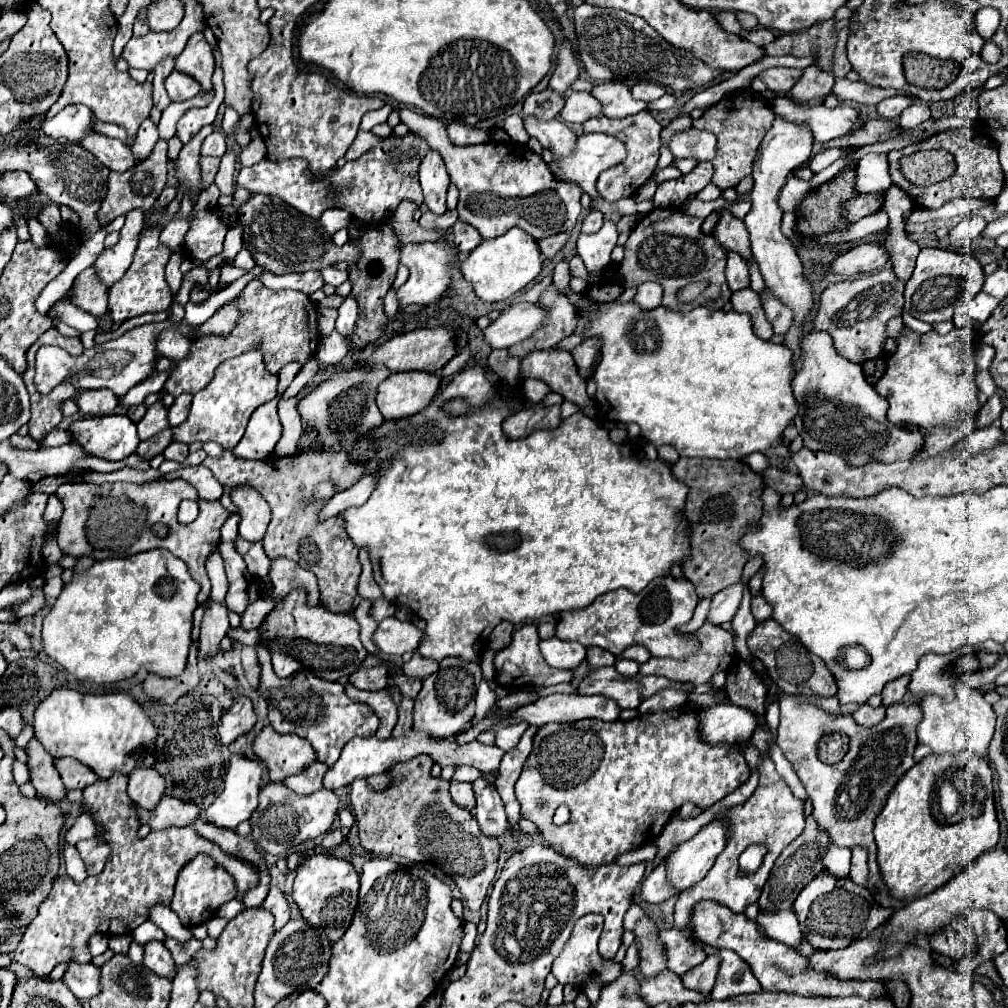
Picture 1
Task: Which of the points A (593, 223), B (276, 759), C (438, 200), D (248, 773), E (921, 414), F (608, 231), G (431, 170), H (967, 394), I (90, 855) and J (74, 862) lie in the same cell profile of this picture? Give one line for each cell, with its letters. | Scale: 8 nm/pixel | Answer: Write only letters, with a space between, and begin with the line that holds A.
A
B
C G
D
E H
F
I
J

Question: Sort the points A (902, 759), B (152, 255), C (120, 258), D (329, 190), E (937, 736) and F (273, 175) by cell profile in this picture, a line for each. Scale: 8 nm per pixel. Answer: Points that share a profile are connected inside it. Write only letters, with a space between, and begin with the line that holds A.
A
B
C
D F
E

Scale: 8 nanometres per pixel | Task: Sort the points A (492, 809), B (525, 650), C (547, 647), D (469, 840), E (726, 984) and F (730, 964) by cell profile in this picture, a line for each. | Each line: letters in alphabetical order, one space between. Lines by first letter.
A
B
C
D
E F

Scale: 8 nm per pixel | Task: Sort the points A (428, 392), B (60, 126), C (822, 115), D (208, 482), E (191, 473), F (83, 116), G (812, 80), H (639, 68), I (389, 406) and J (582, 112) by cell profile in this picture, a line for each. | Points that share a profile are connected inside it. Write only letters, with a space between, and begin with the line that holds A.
A I
B F
C
D E
G
H
J

